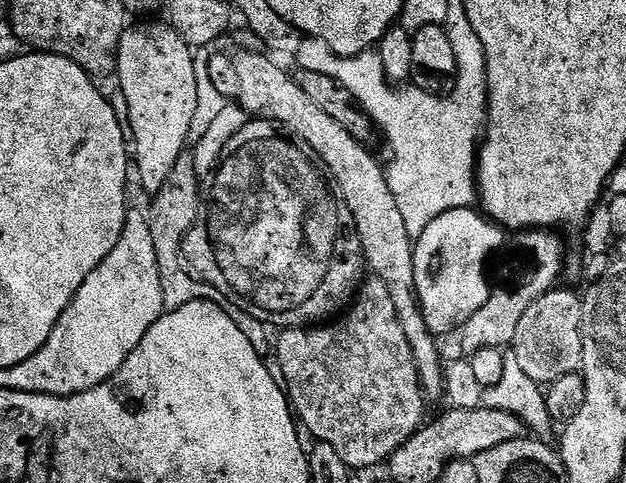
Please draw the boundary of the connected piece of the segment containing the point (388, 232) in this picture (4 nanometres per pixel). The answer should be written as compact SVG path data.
M240 51L240 54L232 61L232 73L236 76L236 97L239 106L253 118L261 121L275 121L282 129L287 129L293 137L297 137L302 143L311 147L313 154L321 166L326 170L327 176L334 182L338 190L339 200L350 218L350 224L356 238L360 240L360 252L363 260L370 268L371 276L382 279L386 283L386 291L390 291L390 299L394 299L394 311L398 311L398 323L402 325L402 335L406 335L406 343L410 345L412 359L416 364L416 370L420 376L420 387L425 391L443 390L445 362L440 361L440 349L436 346L437 334L426 327L420 311L420 300L416 297L416 284L414 283L414 269L412 263L413 238L408 236L406 223L402 223L402 211L398 211L398 203L394 203L394 195L390 191L388 181L384 177L385 166L380 165L372 158L367 144L361 143L346 128L335 119L330 119L306 95L301 87L298 87L293 78L284 74L274 62L271 56L260 51Z

